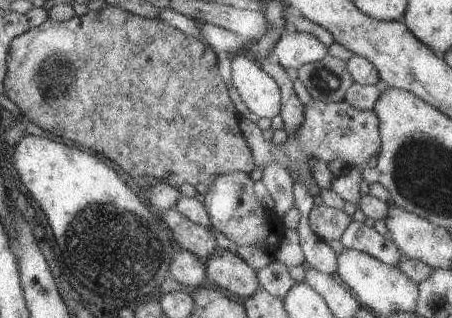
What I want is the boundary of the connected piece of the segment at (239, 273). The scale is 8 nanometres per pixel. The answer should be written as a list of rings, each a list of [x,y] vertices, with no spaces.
[[[216,248],[203,263],[210,284],[224,288],[241,299],[252,296],[260,287],[254,269],[250,268],[233,249]]]

